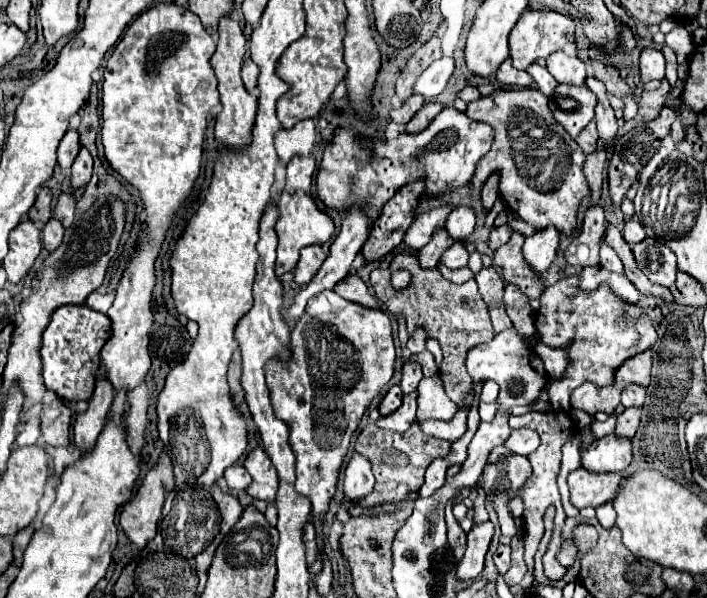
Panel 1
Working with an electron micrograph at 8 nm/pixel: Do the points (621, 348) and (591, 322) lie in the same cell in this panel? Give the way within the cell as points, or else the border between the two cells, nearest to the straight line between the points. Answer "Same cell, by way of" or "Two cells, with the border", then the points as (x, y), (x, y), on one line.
Same cell, by way of (610, 336)

